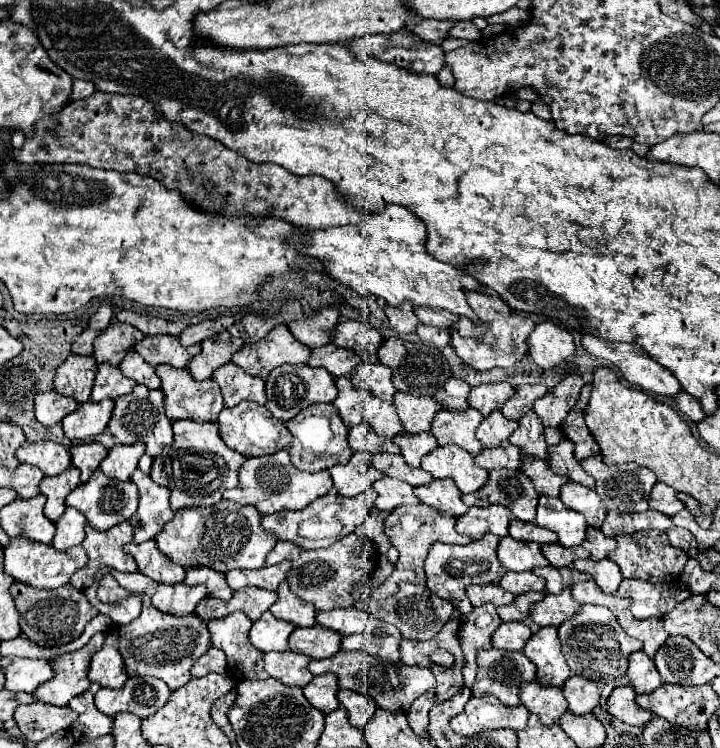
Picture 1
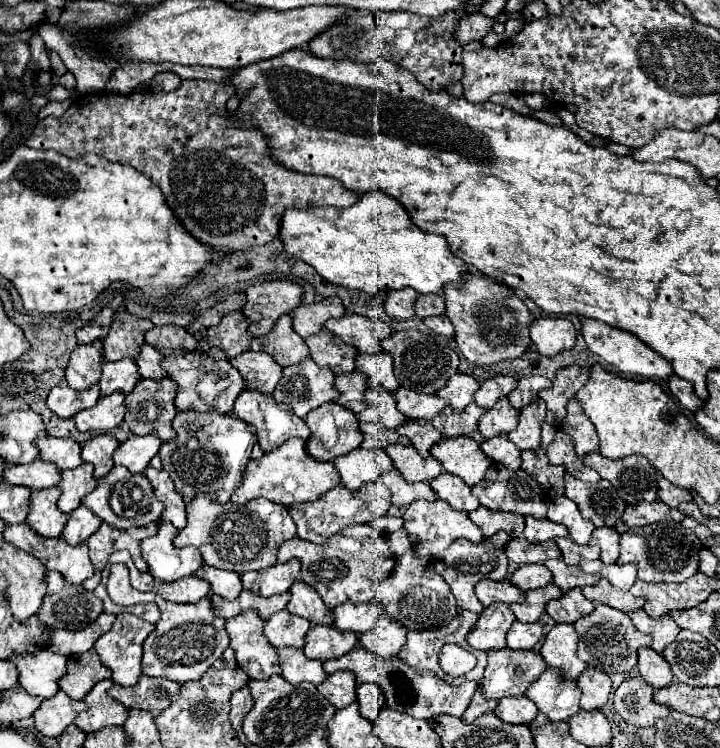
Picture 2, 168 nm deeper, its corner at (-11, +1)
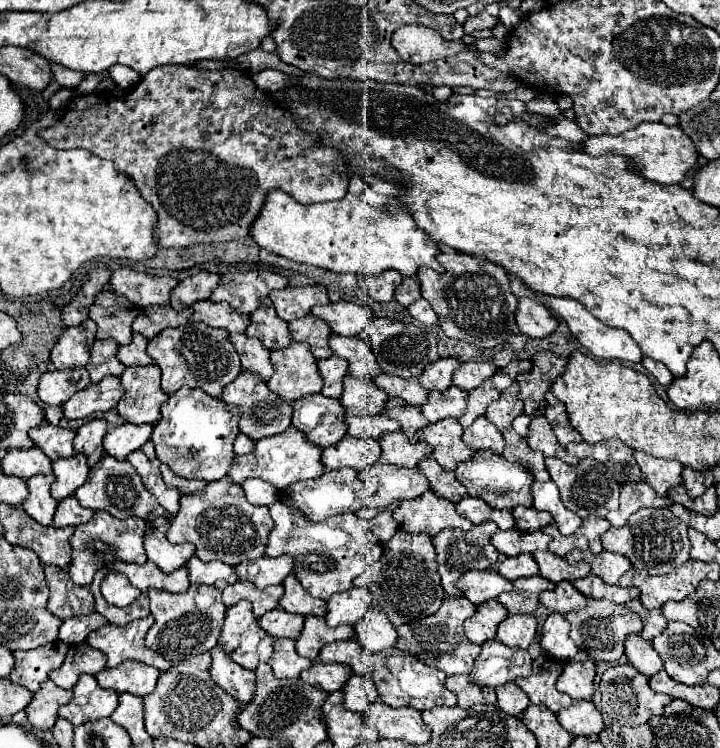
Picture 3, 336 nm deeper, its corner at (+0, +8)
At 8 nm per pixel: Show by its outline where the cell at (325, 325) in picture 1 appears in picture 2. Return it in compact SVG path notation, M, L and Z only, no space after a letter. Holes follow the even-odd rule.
M324 298L312 304L300 304L292 314L292 322L294 322L294 330L302 338L306 338L310 334L320 332L326 320L340 318L344 314L346 310L338 298Z

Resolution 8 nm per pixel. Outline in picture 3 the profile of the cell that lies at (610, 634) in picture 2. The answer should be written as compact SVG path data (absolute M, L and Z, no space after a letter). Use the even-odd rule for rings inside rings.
M587 599L587 607L581 611L569 611L565 619L571 623L571 639L579 647L581 655L591 661L619 661L625 653L625 637L631 633L641 633L641 617L629 613L623 605L605 599Z

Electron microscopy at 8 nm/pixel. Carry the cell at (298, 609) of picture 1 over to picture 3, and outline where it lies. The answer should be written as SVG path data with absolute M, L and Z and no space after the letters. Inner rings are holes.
M291 573L285 581L283 581L285 593L279 601L279 607L283 607L289 613L295 615L315 615L315 617L325 617L327 613L327 605L323 599L315 599L311 597L305 587L297 581L297 577Z

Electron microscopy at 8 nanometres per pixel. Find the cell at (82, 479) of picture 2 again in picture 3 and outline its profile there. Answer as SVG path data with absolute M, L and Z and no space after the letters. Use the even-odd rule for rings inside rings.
M75 453L69 459L53 461L53 475L55 475L55 483L51 485L51 495L53 499L61 501L73 495L87 481L89 475L87 457L83 453Z

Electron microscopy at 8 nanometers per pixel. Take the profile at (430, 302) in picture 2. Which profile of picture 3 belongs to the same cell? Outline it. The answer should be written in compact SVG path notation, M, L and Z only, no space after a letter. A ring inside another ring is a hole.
M407 277L403 279L403 283L395 289L395 299L403 305L409 307L413 301L421 299L421 285L415 277Z

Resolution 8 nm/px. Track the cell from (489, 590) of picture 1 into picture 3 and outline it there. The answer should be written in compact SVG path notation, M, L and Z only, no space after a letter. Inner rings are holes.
M485 569L485 571L467 571L457 581L457 589L461 589L463 595L473 605L481 605L483 601L495 599L505 591L513 591L513 585L511 581L501 577L497 571Z

